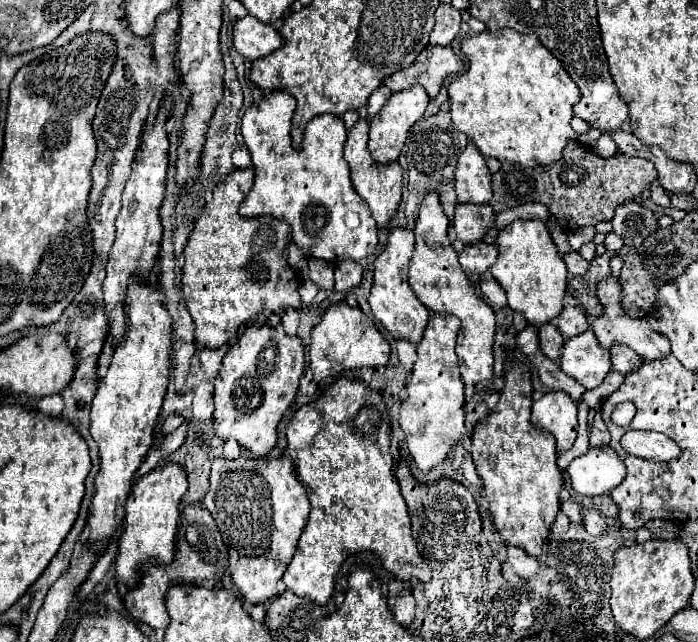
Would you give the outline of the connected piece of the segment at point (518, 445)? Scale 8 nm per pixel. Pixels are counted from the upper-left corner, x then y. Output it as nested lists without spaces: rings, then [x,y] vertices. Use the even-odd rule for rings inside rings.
[[[506,364],[506,386],[500,392],[498,404],[490,410],[490,416],[474,428],[470,454],[502,542],[540,558],[542,546],[560,512],[560,490],[564,478],[556,464],[556,440],[552,440],[548,432],[538,432],[530,424],[530,406],[532,382],[528,368]]]

